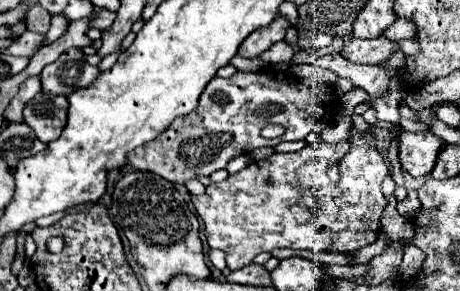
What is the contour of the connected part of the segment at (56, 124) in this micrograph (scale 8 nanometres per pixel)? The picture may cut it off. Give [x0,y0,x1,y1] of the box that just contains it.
[24,94,68,144]

